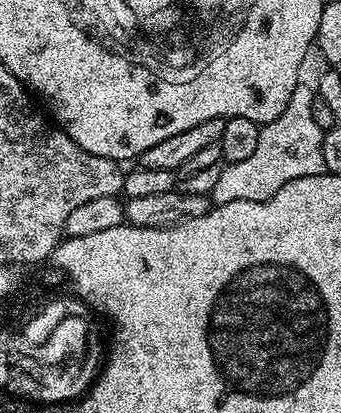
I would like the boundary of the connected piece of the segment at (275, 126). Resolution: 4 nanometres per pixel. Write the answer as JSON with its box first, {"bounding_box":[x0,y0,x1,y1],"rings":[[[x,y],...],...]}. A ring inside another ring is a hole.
{"bounding_box":[210,82,325,205],"rings":[[[307,82],[297,84],[294,94],[290,94],[290,102],[286,102],[286,110],[274,118],[274,122],[263,125],[258,134],[258,147],[246,162],[225,164],[218,182],[214,182],[210,193],[213,205],[226,202],[258,202],[269,200],[286,182],[294,182],[294,178],[310,178],[321,176],[324,170],[322,158],[322,142],[325,131],[314,122],[314,102],[317,93]]]}

